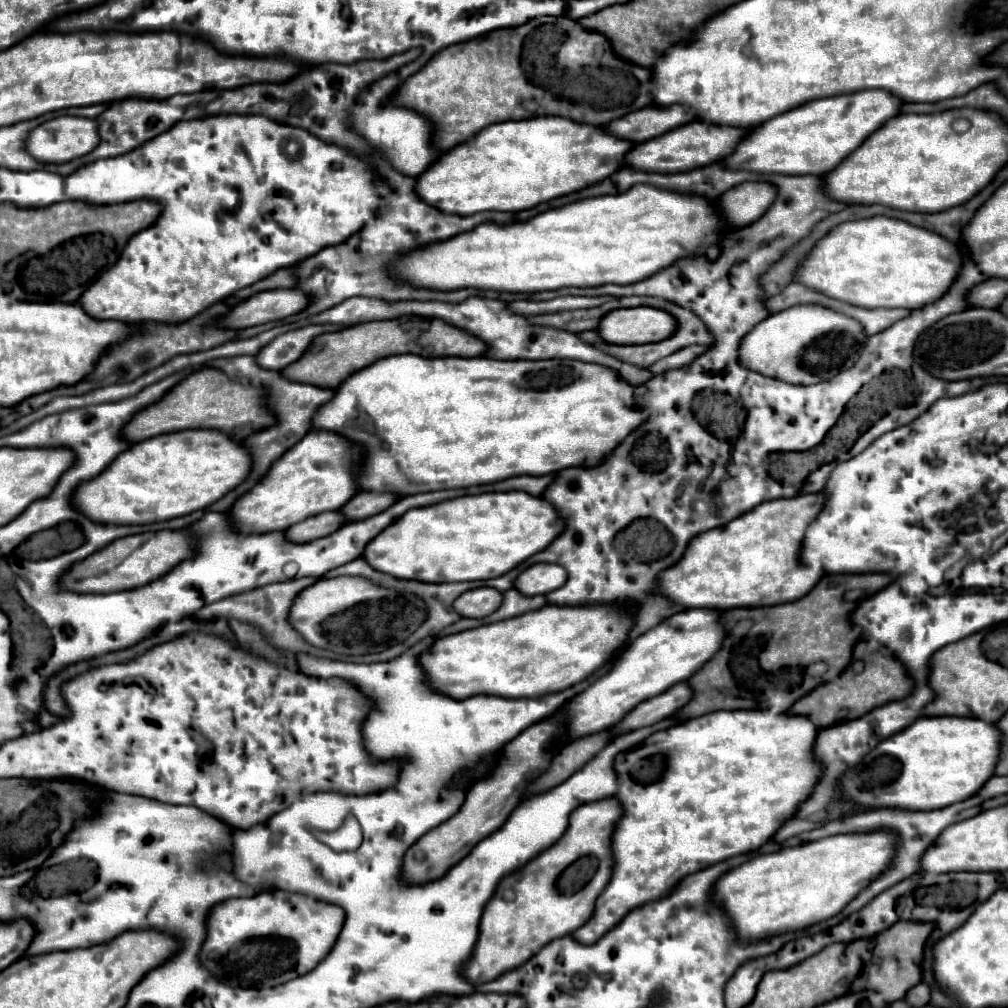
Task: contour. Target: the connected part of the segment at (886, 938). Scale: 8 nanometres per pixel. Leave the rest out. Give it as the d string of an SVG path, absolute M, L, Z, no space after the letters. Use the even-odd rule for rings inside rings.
M896 922L896 926L890 926L888 930L880 932L876 938L870 940L870 952L872 960L878 966L884 966L882 970L868 970L868 990L874 990L878 994L884 994L884 1002L894 1002L904 998L904 994L920 982L920 960L922 960L922 948L932 932L928 928L934 924L924 924L924 922ZM878 946L884 946L880 950Z

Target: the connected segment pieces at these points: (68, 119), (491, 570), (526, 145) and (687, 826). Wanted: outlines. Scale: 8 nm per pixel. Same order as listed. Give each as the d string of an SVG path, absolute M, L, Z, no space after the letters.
M58 116L30 130L24 148L30 156L34 156L40 162L68 162L72 158L92 152L96 144L98 144L98 124L94 120L78 116Z
M488 492L408 510L368 542L362 558L374 570L400 580L436 584L488 580L544 550L562 530L564 520L542 498L526 492Z
M538 116L524 122L500 122L488 126L488 130L480 130L474 140L462 142L460 146L454 146L436 158L438 162L432 162L424 174L416 176L414 194L422 202L428 202L428 206L436 206L438 210L460 216L470 216L484 210L520 212L608 178L618 168L622 168L622 158L628 148L632 148L630 142L612 138L598 126L576 124L568 118Z
M774 708L720 710L660 730L648 736L638 748L618 754L614 760L618 780L614 798L624 808L624 814L612 834L614 872L596 900L594 916L580 930L572 932L572 938L592 944L636 906L668 894L684 876L760 848L794 814L798 804L808 798L818 780L820 770L812 760L816 734L814 722L806 716L788 716Z

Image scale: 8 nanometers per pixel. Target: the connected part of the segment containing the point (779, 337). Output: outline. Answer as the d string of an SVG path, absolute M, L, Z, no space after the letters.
M792 306L758 322L740 342L740 366L788 384L818 384L854 366L866 334L854 318L822 306Z

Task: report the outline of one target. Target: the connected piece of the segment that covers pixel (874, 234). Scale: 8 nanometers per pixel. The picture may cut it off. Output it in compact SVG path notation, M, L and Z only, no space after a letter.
M874 216L844 222L820 238L794 270L792 280L828 298L864 308L918 308L938 300L962 266L958 248L908 222Z

